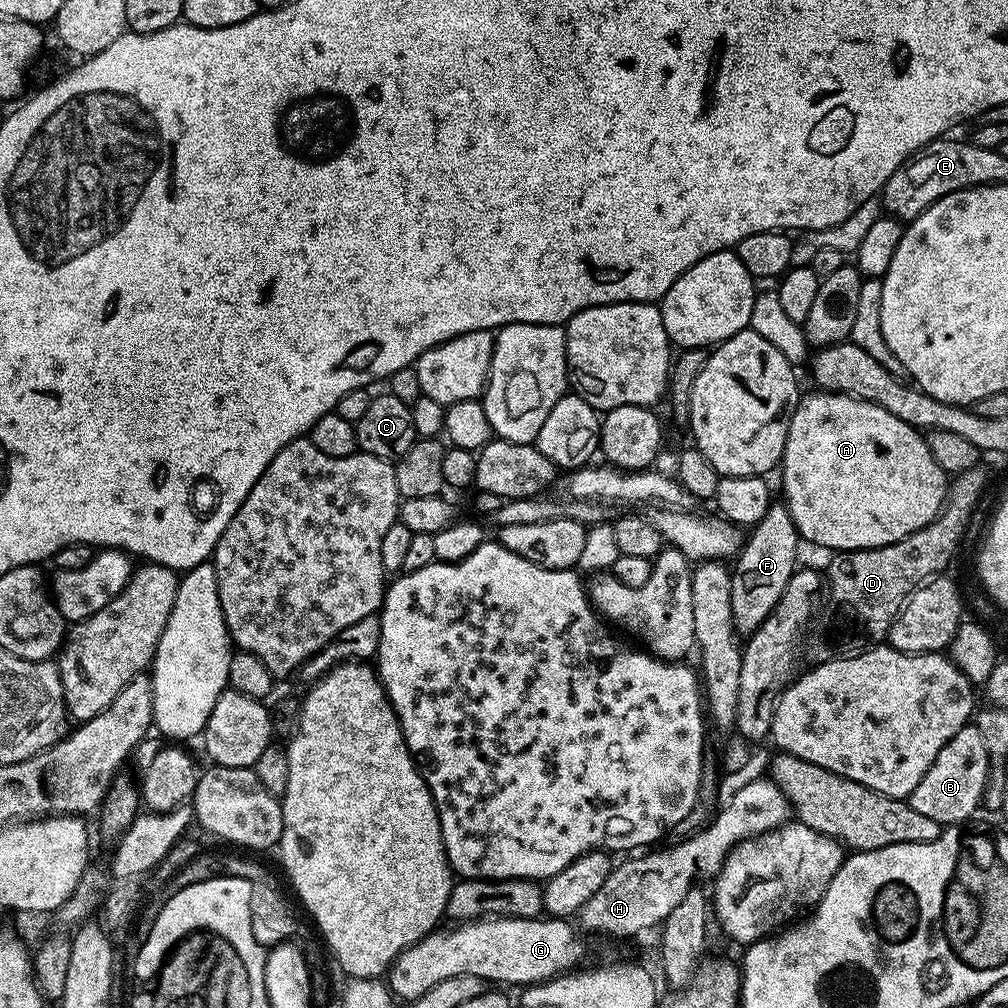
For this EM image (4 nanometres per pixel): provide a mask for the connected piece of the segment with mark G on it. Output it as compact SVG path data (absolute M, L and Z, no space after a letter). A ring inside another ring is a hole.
M494 916L448 926L452 928L440 926L400 953L386 973L386 983L394 996L405 1002L417 1000L430 986L438 986L438 982L446 978L458 978L458 974L474 974L485 982L493 980L496 986L543 984L545 980L571 973L584 956L581 933L568 924L571 923L564 918L527 920L517 916Z

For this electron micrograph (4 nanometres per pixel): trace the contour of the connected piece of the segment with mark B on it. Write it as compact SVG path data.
M965 726L938 750L938 758L922 774L922 782L914 786L910 797L910 803L918 814L925 818L934 818L941 826L960 826L968 820L976 811L981 811L984 793L988 790L988 778L990 775L990 757L988 747L982 738L982 734L975 726Z

